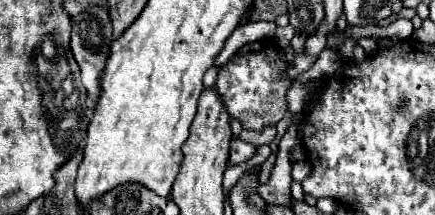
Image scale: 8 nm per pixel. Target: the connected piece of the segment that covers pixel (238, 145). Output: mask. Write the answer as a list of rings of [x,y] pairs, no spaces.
[[[232,138],[232,144],[230,144],[230,166],[242,164],[242,162],[250,160],[252,156],[254,156],[254,144],[242,142],[240,138]]]

